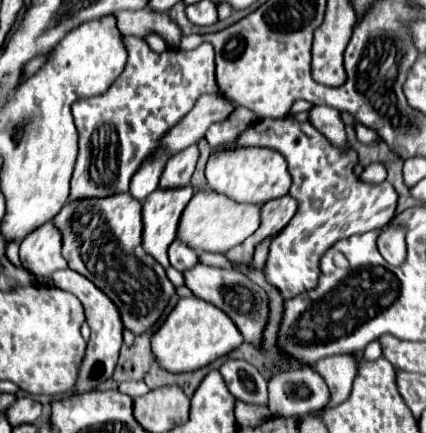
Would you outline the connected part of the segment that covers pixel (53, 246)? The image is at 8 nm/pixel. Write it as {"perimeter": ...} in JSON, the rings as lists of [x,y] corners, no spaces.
{"perimeter":[[[49,222],[25,236],[19,250],[23,268],[37,278],[49,278],[55,270],[67,268],[61,256],[61,232]]]}

